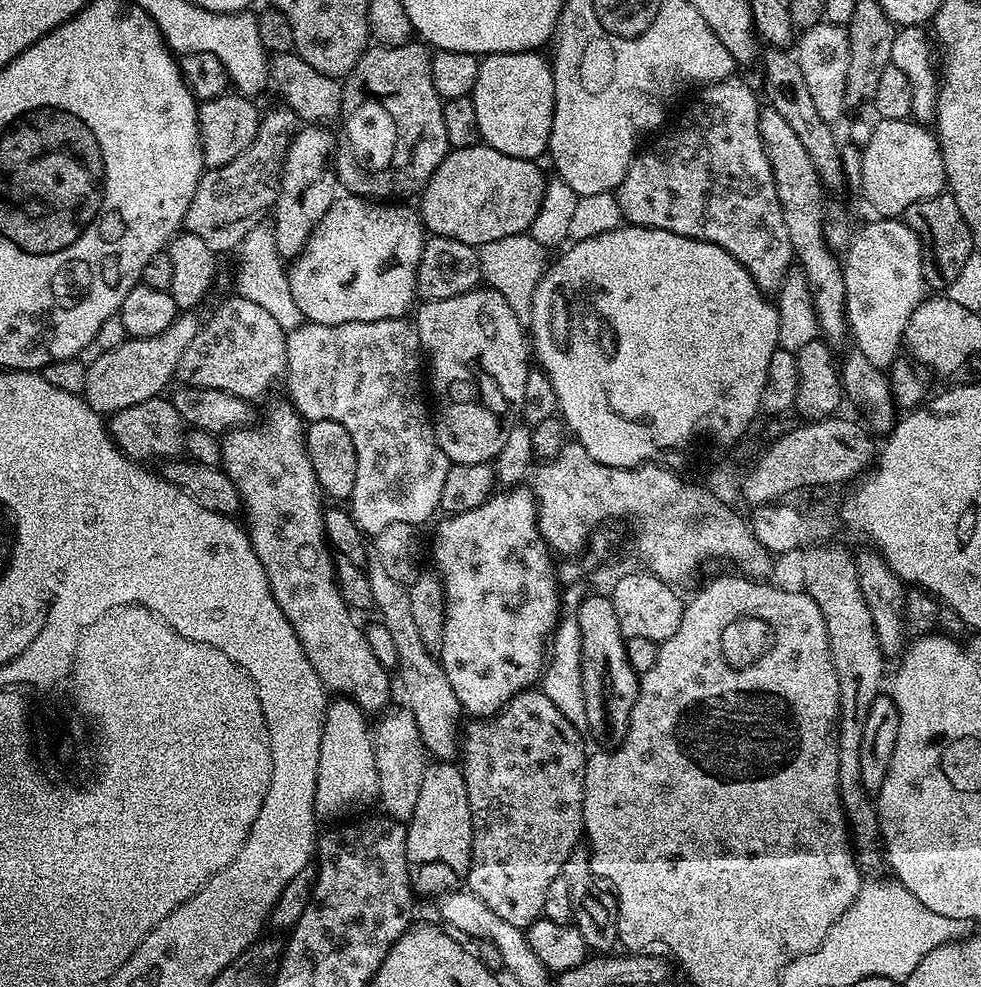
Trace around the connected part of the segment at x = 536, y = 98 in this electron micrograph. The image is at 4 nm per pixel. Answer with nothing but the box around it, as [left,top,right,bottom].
[471,50,554,161]

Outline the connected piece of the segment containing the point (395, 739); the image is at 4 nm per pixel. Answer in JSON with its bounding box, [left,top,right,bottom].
[372,704,428,824]

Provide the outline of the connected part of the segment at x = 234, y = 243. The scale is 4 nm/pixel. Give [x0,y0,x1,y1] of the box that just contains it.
[183,106,298,254]

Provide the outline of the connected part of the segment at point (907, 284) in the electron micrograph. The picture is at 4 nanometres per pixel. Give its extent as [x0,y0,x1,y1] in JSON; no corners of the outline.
[841,217,924,368]

